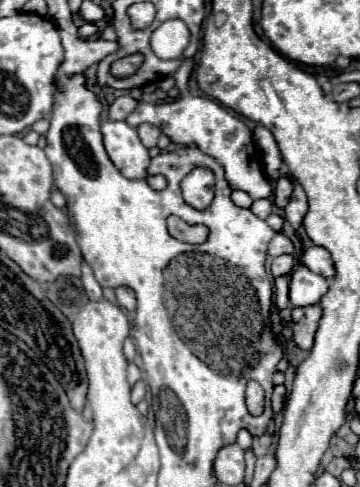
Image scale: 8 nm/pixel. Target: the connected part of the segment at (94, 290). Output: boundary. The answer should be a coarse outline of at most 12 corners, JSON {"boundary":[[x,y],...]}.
{"boundary":[[83,262],[83,288],[89,300],[103,300],[101,286]]}

